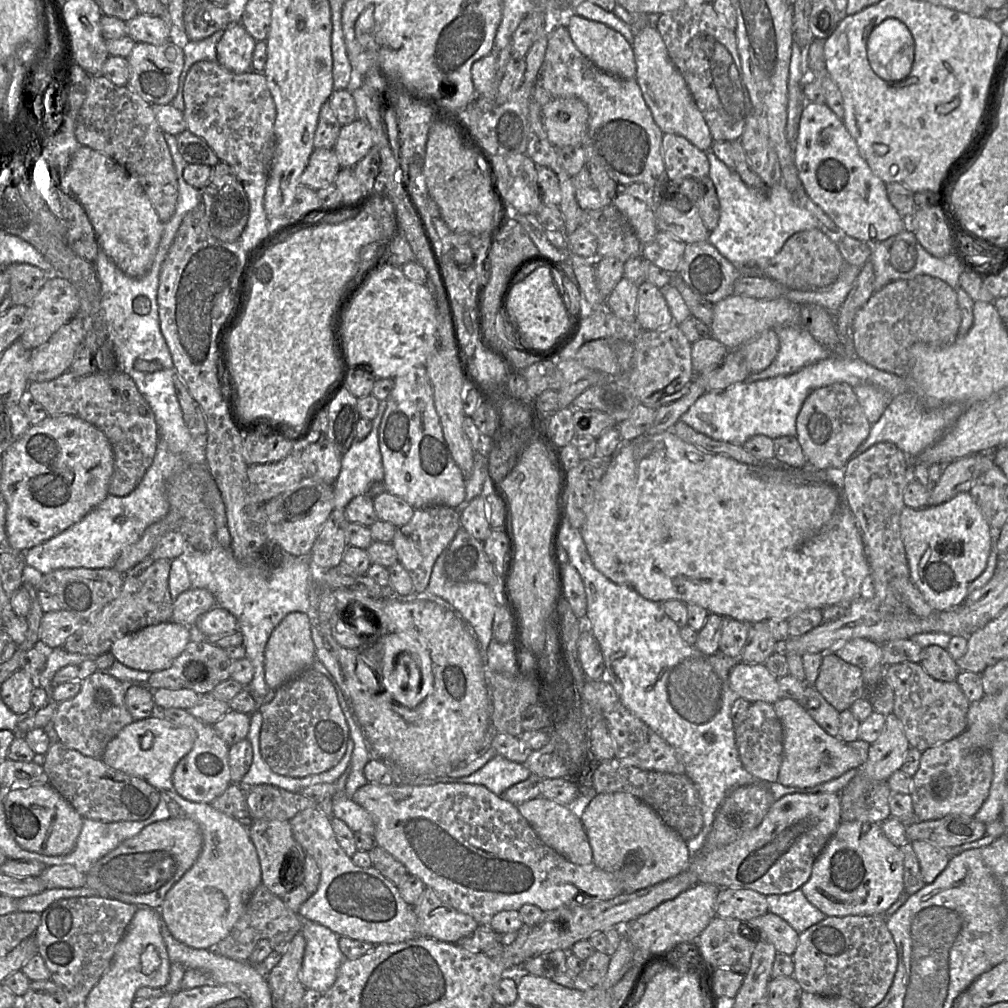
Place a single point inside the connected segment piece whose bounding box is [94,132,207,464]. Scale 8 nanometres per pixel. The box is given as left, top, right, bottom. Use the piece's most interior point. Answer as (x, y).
(130, 308)

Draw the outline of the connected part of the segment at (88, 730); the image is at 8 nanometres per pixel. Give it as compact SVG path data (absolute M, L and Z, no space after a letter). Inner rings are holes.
M96 671L81 682L81 690L72 699L58 703L52 718L55 738L84 756L101 759L108 743L127 725L134 722L124 702L126 684Z

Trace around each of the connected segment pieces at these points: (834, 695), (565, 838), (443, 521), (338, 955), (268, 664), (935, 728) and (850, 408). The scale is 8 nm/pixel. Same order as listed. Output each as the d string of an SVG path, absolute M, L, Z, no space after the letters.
M827 652L823 655L814 688L838 712L849 709L856 700L865 696L862 670L856 665L845 662L833 652Z
M543 796L518 804L517 808L533 828L537 836L547 846L551 847L574 864L581 866L592 864L592 849L580 820L579 812L576 809L572 809L572 807Z
M428 506L415 509L407 524L396 527L391 543L397 552L398 562L411 577L414 591L426 590L436 559L449 546L461 528L459 515L455 508L449 506Z
M303 920L301 931L306 941L301 966L301 982L311 995L320 995L333 986L337 971L345 960L338 938L327 927Z
M301 612L289 613L274 629L265 648L264 671L268 688L271 691L276 690L303 670L311 667L315 659L315 646L308 615Z
M902 662L884 667L883 679L894 692L893 713L902 723L910 747L920 752L958 736L966 729L970 702L956 681L943 682L930 676L920 663Z
M846 383L815 389L804 401L796 419L796 438L807 459L817 470L844 468L851 455L868 437L871 424L854 393Z

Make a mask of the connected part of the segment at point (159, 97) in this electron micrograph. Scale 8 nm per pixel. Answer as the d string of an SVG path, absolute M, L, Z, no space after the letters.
M172 41L160 45L138 42L127 56L129 80L127 86L151 105L171 104L177 94L179 77L184 66L184 52Z

